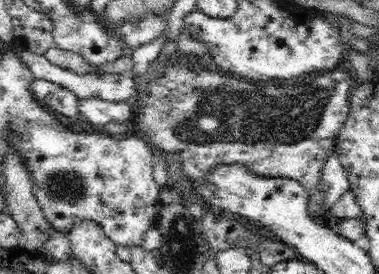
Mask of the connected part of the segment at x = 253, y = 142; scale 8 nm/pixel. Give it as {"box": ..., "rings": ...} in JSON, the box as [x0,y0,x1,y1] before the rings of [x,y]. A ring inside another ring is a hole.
{"box":[17,47,352,218],"rings":[[[17,47],[17,55],[31,70],[34,79],[46,79],[69,88],[79,100],[88,98],[102,99],[108,102],[120,102],[138,97],[137,105],[138,133],[154,149],[166,152],[167,157],[176,157],[180,161],[183,173],[192,181],[201,183],[218,165],[238,163],[244,165],[252,173],[264,177],[284,177],[296,179],[309,192],[308,211],[312,218],[322,215],[324,211],[324,189],[322,189],[322,167],[328,154],[335,144],[339,128],[348,118],[351,99],[352,77],[339,68],[325,73],[305,74],[284,84],[258,84],[248,82],[242,77],[222,74],[202,68],[197,57],[181,56],[180,51],[172,54],[163,62],[164,71],[160,76],[150,81],[143,89],[136,88],[134,75],[115,75],[104,73],[77,74],[68,69],[52,64],[45,55],[38,55],[24,51]]]}

